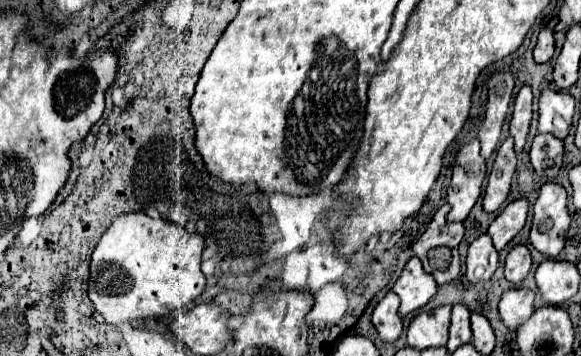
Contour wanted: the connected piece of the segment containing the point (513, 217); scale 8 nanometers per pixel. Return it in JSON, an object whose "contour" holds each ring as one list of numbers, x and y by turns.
{"contour":[[518,198,514,202,510,202,496,216,496,220,488,228,488,234,492,236,492,242,494,242,496,250,502,250,524,228,526,214,528,214,528,200]]}

